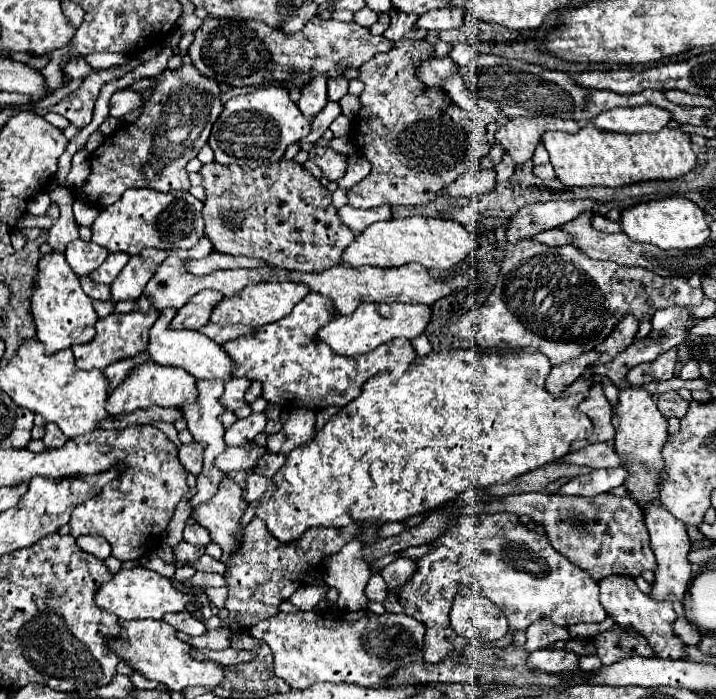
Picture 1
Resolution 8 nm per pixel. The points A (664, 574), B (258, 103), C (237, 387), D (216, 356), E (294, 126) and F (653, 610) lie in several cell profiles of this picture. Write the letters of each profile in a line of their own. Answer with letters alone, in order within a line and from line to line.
A
B E
C
D
F

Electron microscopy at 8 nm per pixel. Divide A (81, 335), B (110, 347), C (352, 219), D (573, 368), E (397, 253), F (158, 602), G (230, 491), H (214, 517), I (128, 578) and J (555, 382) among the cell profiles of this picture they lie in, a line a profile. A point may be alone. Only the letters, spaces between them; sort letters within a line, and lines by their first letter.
A
B
C
D J
E
F I
G H

